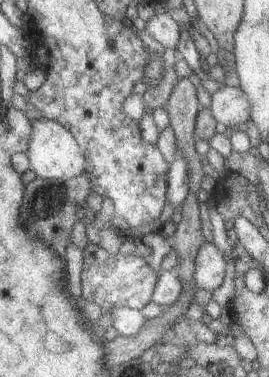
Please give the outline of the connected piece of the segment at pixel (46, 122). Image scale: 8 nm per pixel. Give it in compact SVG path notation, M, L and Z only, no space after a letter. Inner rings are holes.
M40 118L34 121L33 134L26 155L30 160L30 170L38 177L53 180L59 186L82 176L87 168L86 154L83 153L82 146L79 145L71 130L57 120Z

